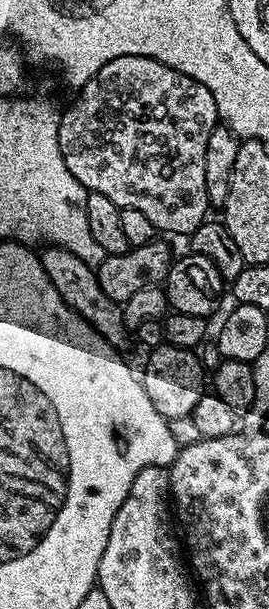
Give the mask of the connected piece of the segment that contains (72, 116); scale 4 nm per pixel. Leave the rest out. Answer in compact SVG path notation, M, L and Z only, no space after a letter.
M124 55L120 59L112 59L112 63L104 63L104 67L100 67L100 71L96 71L96 75L92 75L92 79L88 79L81 85L77 93L78 98L67 109L63 108L58 118L60 155L64 159L64 163L68 163L68 171L72 171L72 175L87 191L108 195L108 199L112 199L112 203L116 203L119 209L144 211L144 215L148 215L148 219L152 219L155 230L162 232L163 229L166 233L183 233L183 235L194 233L196 227L200 227L208 217L208 213L206 213L208 202L204 187L204 151L208 148L208 135L212 135L214 126L220 121L216 99L212 99L212 91L208 91L208 87L204 87L204 83L196 83L196 79L192 79L156 59L144 55Z

